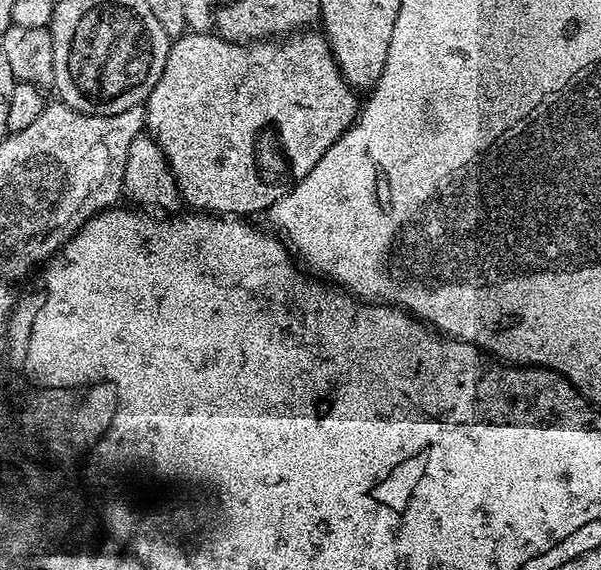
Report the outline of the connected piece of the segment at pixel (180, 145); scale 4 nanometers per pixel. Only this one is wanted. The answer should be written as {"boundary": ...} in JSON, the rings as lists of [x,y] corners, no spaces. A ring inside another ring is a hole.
{"boundary":[[[189,30],[186,31],[185,35],[176,37],[170,43],[169,53],[167,54],[167,66],[163,66],[163,74],[159,74],[159,82],[155,82],[148,100],[143,105],[145,110],[145,127],[148,135],[160,146],[163,154],[166,156],[169,168],[174,174],[180,192],[180,199],[186,205],[189,203],[193,207],[190,209],[196,210],[201,214],[212,214],[214,216],[253,218],[256,212],[264,213],[283,195],[283,188],[280,188],[277,184],[268,184],[259,173],[253,172],[257,168],[256,162],[253,161],[253,139],[264,128],[273,127],[277,131],[277,136],[281,139],[281,148],[285,151],[285,156],[289,159],[290,166],[293,167],[294,177],[300,178],[306,176],[311,170],[311,166],[315,166],[315,162],[319,162],[319,158],[323,158],[323,154],[331,148],[333,143],[352,124],[356,124],[359,115],[358,93],[345,81],[339,66],[333,61],[333,52],[329,49],[328,40],[325,39],[320,31],[313,31],[317,30],[298,30],[286,35],[284,38],[266,38],[252,42],[238,42],[220,34],[214,34],[212,31],[192,32]]]}

